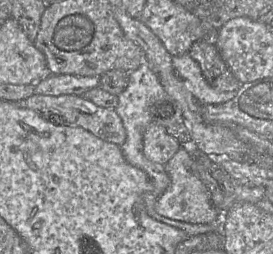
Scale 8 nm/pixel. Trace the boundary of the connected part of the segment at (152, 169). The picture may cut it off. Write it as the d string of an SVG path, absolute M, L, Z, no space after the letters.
M144 62L139 68L129 73L129 82L126 89L118 95L118 104L115 108L116 113L122 120L126 130L126 140L121 145L124 158L131 165L143 170L150 182L151 189L143 195L147 213L154 219L160 221L160 215L155 211L154 205L157 199L164 193L170 185L170 178L165 171L165 166L150 162L143 154L143 135L148 125L153 121L153 105L167 94L160 83L159 78Z

